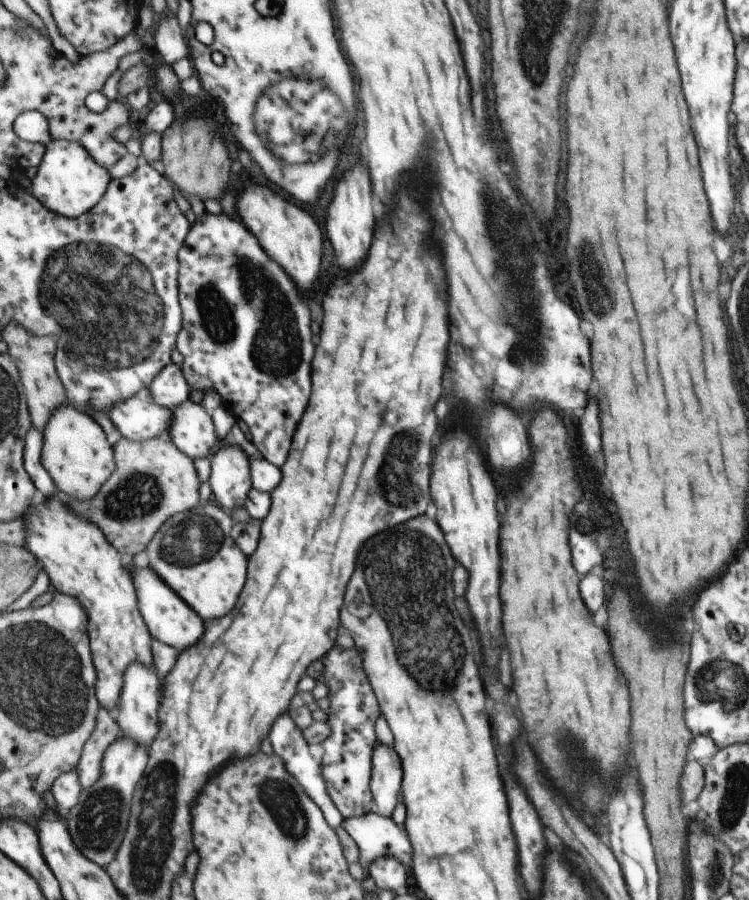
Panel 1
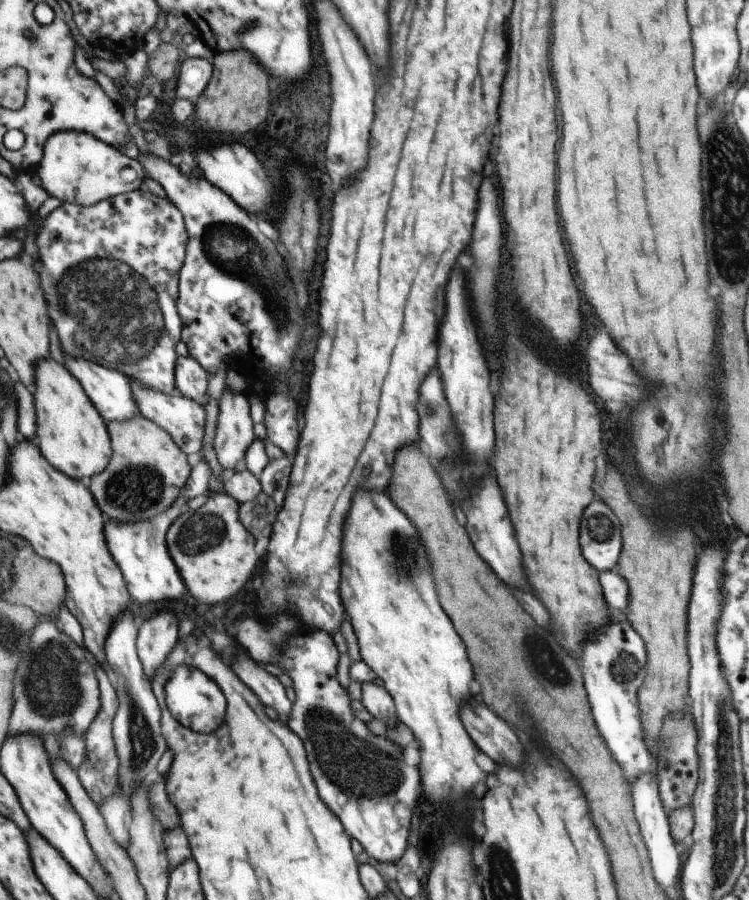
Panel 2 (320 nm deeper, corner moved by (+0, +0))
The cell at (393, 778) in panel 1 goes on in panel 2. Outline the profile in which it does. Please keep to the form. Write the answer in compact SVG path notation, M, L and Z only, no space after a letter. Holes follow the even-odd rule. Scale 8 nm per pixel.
M364 682L361 684L361 694L361 702L368 712L373 715L373 718L388 722L390 732L387 737L395 744L390 735L397 730L399 718L397 718L396 704L391 693L385 686L379 686L379 684L373 682Z

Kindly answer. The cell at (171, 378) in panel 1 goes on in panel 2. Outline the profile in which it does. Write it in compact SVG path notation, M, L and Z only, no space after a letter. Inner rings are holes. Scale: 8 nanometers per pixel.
M190 354L180 356L176 366L177 393L201 403L208 393L210 377L208 370Z

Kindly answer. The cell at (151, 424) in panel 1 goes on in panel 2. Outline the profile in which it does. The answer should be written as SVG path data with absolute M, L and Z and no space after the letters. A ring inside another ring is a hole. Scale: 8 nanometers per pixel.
M64 352L64 359L66 367L80 379L85 392L96 403L97 410L104 415L104 421L107 424L113 421L128 421L131 417L141 415L140 408L135 400L132 382L127 374L121 370L88 360L84 356L76 357Z

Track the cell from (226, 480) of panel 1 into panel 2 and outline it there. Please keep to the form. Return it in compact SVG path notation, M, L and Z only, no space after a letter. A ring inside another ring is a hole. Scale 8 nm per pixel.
M226 388L220 400L213 442L221 466L235 468L237 462L245 458L246 450L255 439L247 393Z

